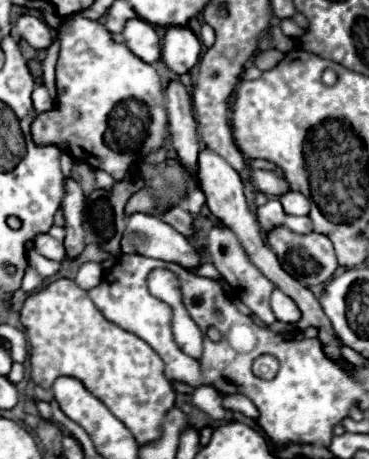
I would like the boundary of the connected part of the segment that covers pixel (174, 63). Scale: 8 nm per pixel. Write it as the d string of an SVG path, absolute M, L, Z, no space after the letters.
M167 26L163 38L163 52L161 58L169 70L187 74L197 62L201 54L201 42L193 34L189 26Z

